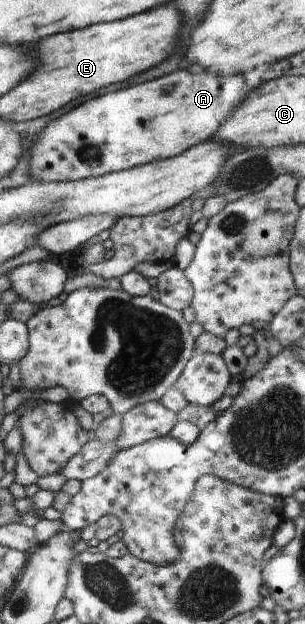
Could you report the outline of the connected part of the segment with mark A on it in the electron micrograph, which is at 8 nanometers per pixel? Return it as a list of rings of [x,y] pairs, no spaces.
[[[205,68],[177,69],[163,77],[121,88],[73,108],[61,118],[49,122],[29,148],[29,174],[34,180],[63,182],[101,177],[151,162],[174,158],[199,143],[213,139],[217,128],[249,96],[243,74],[222,76],[209,74]]]

